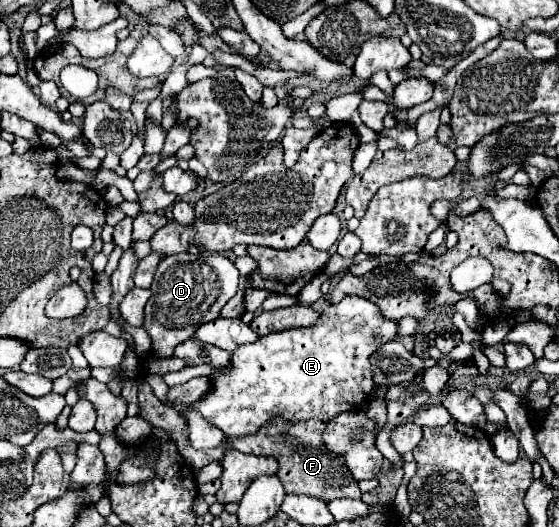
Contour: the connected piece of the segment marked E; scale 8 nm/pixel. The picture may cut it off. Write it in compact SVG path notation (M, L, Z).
M348 295L340 303L328 305L312 327L270 333L266 337L260 337L256 343L238 347L230 359L232 367L226 373L212 377L214 391L206 395L202 401L194 403L192 407L198 409L204 419L208 419L212 425L222 429L228 437L242 437L248 433L256 433L266 421L274 417L282 417L284 421L290 423L302 419L330 421L336 417L336 413L354 411L358 409L360 403L370 399L374 391L370 355L380 345L396 337L398 337L398 323L386 321L378 305L366 301L364 297Z

